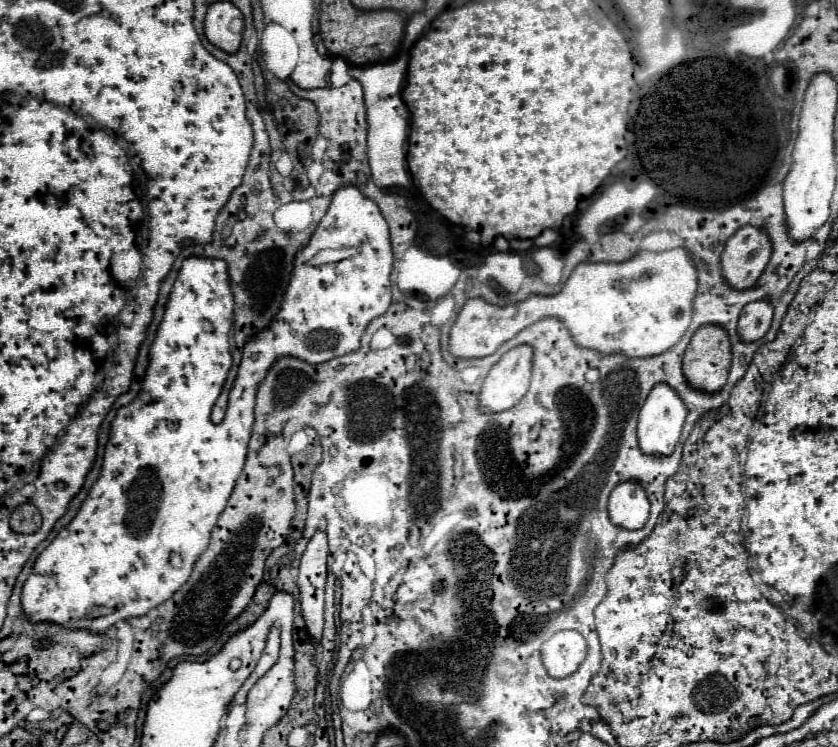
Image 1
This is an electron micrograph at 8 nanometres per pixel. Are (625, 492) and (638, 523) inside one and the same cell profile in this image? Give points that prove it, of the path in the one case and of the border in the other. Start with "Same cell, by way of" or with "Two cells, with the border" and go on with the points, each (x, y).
Same cell, by way of (636, 523)

